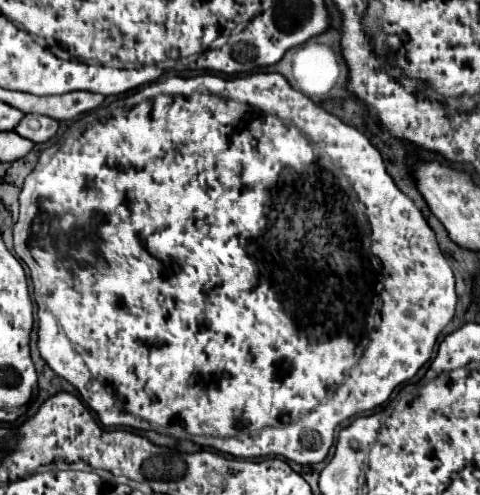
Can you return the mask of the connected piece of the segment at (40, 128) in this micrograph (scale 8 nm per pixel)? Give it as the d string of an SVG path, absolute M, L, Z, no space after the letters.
M26 115L26 117L18 123L16 131L18 131L22 137L28 137L28 139L34 141L34 143L44 143L44 141L48 141L50 137L56 135L58 127L60 127L58 121L48 119L48 117L44 117L44 115Z

